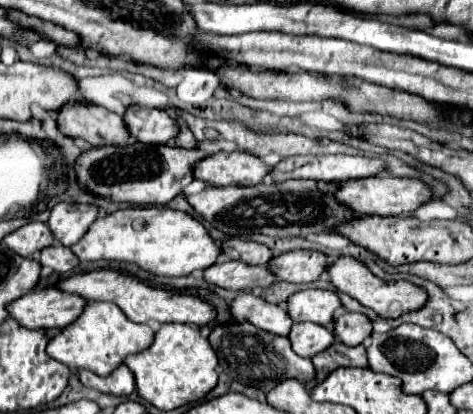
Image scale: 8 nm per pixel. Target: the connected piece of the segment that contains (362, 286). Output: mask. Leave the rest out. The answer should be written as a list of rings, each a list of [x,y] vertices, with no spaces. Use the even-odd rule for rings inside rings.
[[[342,256],[338,262],[330,264],[328,274],[330,274],[332,284],[340,292],[356,298],[360,304],[372,308],[382,318],[398,318],[398,316],[402,316],[402,314],[406,314],[410,310],[420,310],[426,304],[426,300],[428,300],[424,288],[420,288],[420,286],[416,286],[412,282],[404,282],[404,280],[390,280],[390,282],[380,280],[378,276],[374,276],[366,268],[364,262],[352,258],[352,256]]]

